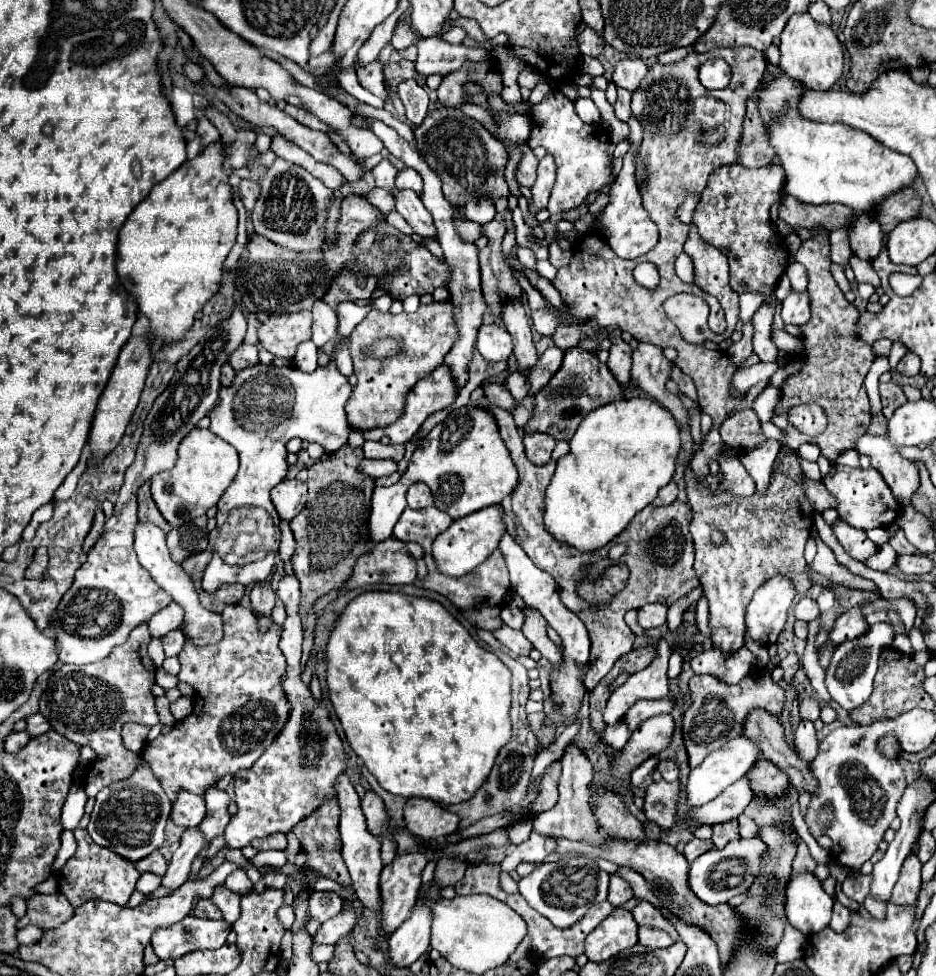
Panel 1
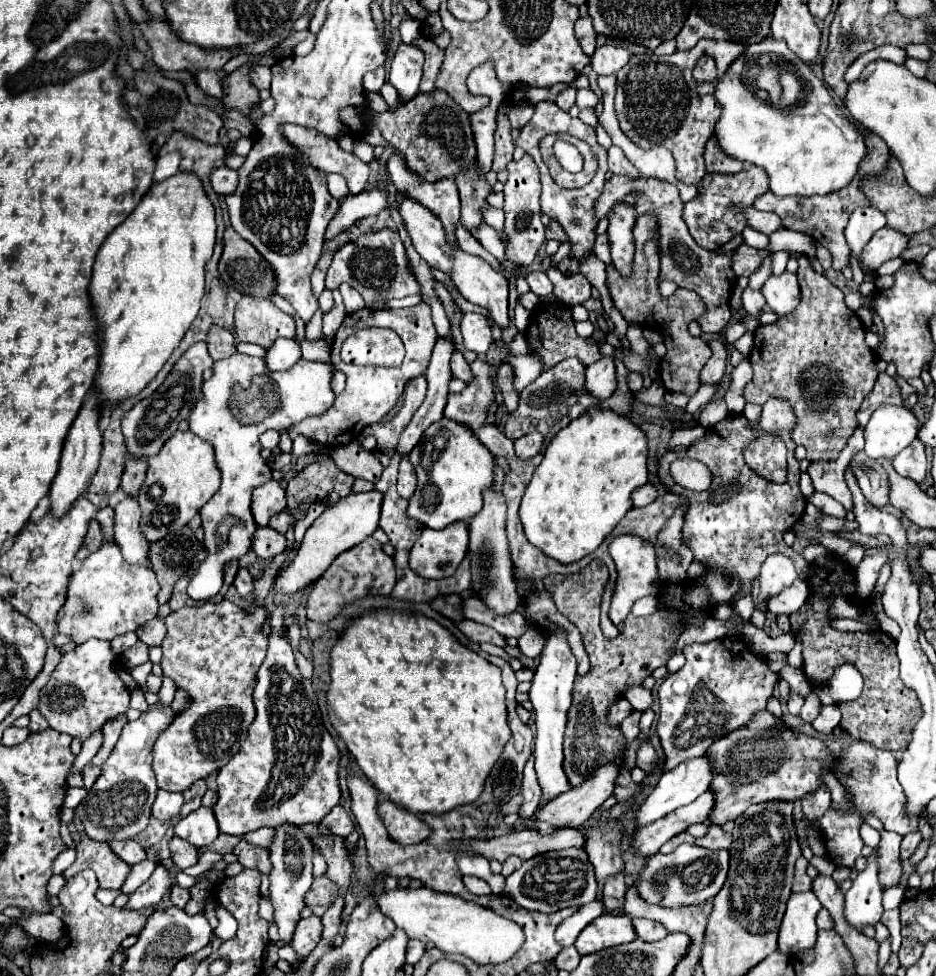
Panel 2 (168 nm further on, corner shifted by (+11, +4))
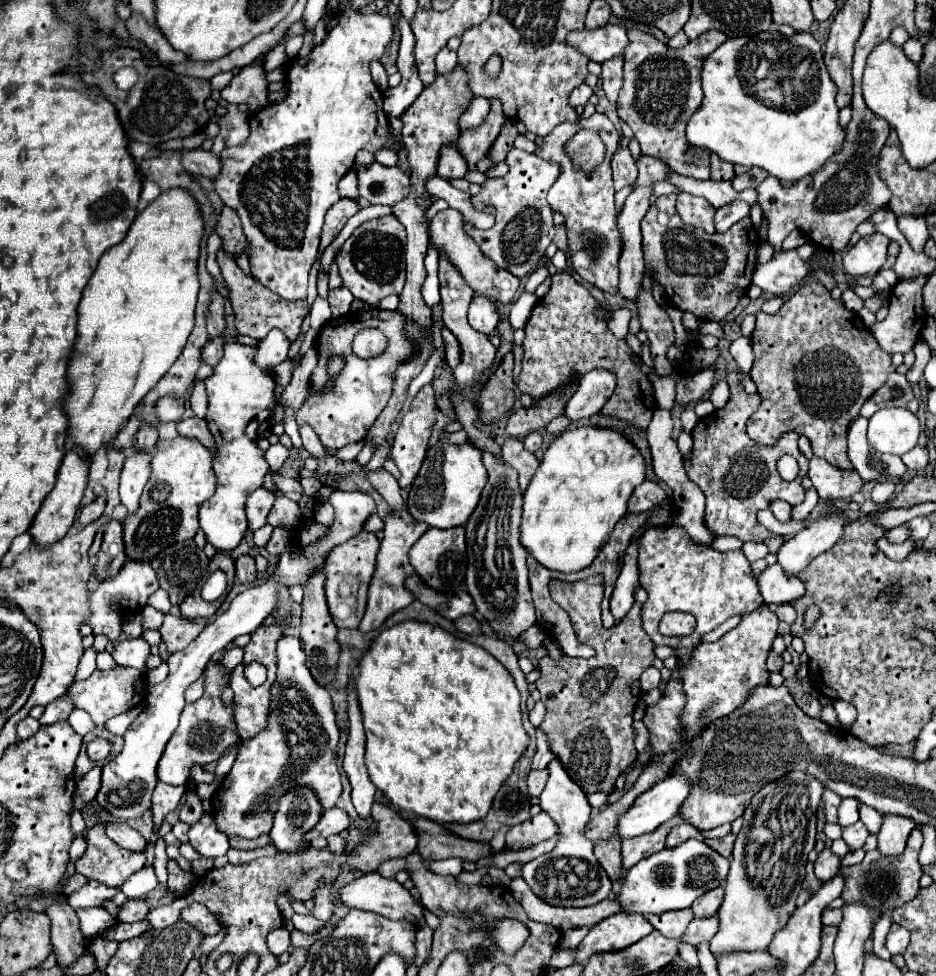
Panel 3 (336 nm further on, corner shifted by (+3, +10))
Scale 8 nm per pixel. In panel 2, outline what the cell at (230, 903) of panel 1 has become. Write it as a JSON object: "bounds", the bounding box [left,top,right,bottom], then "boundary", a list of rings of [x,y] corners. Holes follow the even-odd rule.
{"bounds":[212,898,236,940],"boundary":[[[212,898],[212,904],[216,906],[216,916],[218,916],[218,926],[214,928],[214,934],[218,938],[222,938],[222,940],[234,938],[234,934],[236,934],[236,920],[214,898]]]}

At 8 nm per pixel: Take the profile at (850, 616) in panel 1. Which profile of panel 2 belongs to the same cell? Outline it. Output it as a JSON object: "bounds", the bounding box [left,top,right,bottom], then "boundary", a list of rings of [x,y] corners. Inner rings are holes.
{"bounds":[856,550,888,600],"boundary":[[[876,550],[870,556],[864,556],[864,560],[856,566],[856,584],[858,584],[858,598],[866,600],[866,596],[870,596],[870,592],[874,590],[876,578],[880,568],[888,562],[888,552],[886,550]]]}

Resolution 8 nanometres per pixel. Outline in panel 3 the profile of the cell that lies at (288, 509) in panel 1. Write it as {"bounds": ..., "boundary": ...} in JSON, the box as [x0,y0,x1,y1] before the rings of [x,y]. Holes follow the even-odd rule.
{"bounds":[246,486,276,532],"boundary":[[[260,486],[258,490],[254,490],[248,496],[246,514],[248,514],[248,530],[250,532],[254,532],[266,524],[266,516],[272,510],[274,502],[276,502],[276,494],[264,486]]]}

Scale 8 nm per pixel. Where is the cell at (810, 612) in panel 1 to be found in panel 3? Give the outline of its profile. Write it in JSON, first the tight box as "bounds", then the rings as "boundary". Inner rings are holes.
{"bounds":[758,564,806,604],"boundary":[[[778,564],[768,566],[760,576],[758,576],[758,586],[760,594],[766,604],[790,604],[806,594],[804,582],[796,576],[786,576]]]}

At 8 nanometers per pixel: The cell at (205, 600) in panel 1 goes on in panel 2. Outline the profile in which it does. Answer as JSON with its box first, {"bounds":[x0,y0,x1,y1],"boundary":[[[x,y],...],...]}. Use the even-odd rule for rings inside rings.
{"bounds":[170,578,200,610],"boundary":[[[184,578],[178,582],[178,586],[174,588],[174,594],[172,594],[172,598],[170,598],[170,608],[172,610],[178,610],[178,608],[182,608],[182,606],[200,606],[200,602],[194,602],[188,594],[186,594],[186,582],[184,582]]]}

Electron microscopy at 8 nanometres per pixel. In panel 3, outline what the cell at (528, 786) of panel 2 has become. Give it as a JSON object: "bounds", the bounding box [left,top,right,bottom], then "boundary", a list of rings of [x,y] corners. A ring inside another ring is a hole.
{"bounds":[532,730,554,770],"boundary":[[[542,730],[536,732],[536,746],[538,746],[538,750],[536,750],[534,760],[532,760],[532,770],[544,770],[548,766],[548,762],[554,758],[554,754],[552,754]]]}

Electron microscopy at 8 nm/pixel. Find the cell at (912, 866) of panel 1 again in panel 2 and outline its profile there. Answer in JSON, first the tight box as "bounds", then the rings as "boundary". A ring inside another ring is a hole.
{"bounds":[876,830,902,888],"boundary":[[[882,830],[880,832],[880,844],[876,848],[878,854],[878,880],[884,888],[894,886],[902,876],[902,864],[900,864],[900,842],[902,836],[896,832]]]}

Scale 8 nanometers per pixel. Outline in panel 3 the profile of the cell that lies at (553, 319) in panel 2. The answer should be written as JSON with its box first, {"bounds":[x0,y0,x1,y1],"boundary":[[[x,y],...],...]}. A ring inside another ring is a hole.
{"bounds":[518,272,656,428],"boundary":[[[556,272],[552,276],[550,292],[538,300],[524,328],[526,336],[522,342],[524,356],[518,388],[520,392],[526,392],[534,398],[542,398],[542,394],[560,388],[562,384],[574,380],[574,376],[582,376],[592,368],[606,368],[616,374],[618,388],[602,412],[624,418],[638,428],[646,428],[652,420],[652,412],[656,410],[652,384],[648,376],[634,366],[634,352],[628,344],[624,344],[626,340],[618,340],[608,330],[606,322],[594,316],[594,308],[598,308],[594,296],[568,272]]]}

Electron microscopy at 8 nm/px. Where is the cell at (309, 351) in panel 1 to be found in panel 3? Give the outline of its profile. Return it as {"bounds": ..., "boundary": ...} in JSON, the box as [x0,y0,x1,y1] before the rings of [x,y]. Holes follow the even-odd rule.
{"bounds":[256,330,290,372],"boundary":[[[270,330],[270,334],[258,342],[256,348],[256,364],[262,366],[262,370],[272,372],[274,366],[278,366],[280,362],[284,362],[288,358],[288,350],[290,350],[290,340],[286,338],[284,332],[280,330]]]}

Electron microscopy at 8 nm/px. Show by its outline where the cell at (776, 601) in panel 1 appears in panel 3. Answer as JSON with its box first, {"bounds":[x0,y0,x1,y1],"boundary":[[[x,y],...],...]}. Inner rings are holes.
{"bounds":[778,514,846,576],"boundary":[[[826,514],[818,520],[810,520],[808,526],[794,538],[788,538],[778,550],[778,564],[788,576],[802,572],[820,552],[826,552],[834,542],[840,540],[846,518]]]}

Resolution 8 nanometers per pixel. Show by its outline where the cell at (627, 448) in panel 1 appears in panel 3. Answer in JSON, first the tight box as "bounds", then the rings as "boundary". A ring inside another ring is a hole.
{"bounds":[520,426,646,572],"boundary":[[[580,426],[566,430],[554,438],[544,452],[540,468],[536,470],[532,484],[524,494],[520,542],[532,552],[532,556],[550,570],[578,572],[592,564],[600,548],[608,542],[614,526],[628,510],[628,500],[638,484],[646,480],[646,462],[640,450],[630,438],[600,426]]]}

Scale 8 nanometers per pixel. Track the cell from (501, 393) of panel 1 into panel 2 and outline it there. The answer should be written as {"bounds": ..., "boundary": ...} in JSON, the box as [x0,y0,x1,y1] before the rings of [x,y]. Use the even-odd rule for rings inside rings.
{"bounds":[450,352,472,382],"boundary":[[[454,352],[452,358],[450,358],[450,372],[454,378],[460,378],[462,382],[472,382],[472,372],[470,372],[470,366],[468,362],[464,360],[462,352]]]}

